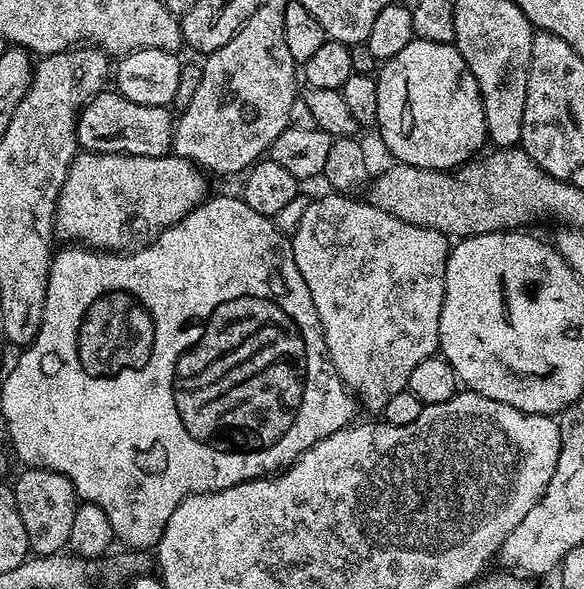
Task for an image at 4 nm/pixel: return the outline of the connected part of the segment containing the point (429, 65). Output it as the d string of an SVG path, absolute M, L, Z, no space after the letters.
M418 38L411 40L401 54L386 61L377 72L377 118L379 136L383 144L395 155L400 164L433 168L436 170L454 170L470 161L482 144L488 143L485 126L483 99L477 86L477 78L469 70L465 58L455 49L454 44L425 42Z

